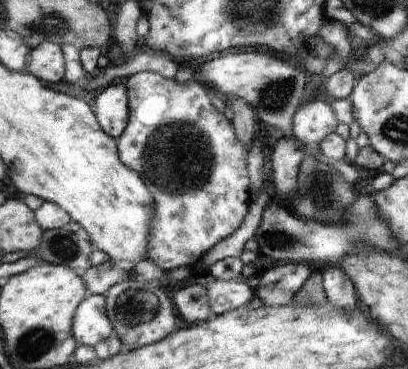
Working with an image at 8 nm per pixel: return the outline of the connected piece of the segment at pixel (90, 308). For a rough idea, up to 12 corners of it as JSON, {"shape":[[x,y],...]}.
{"shape":[[105,294],[88,296],[73,317],[73,336],[92,346],[113,332]]}

